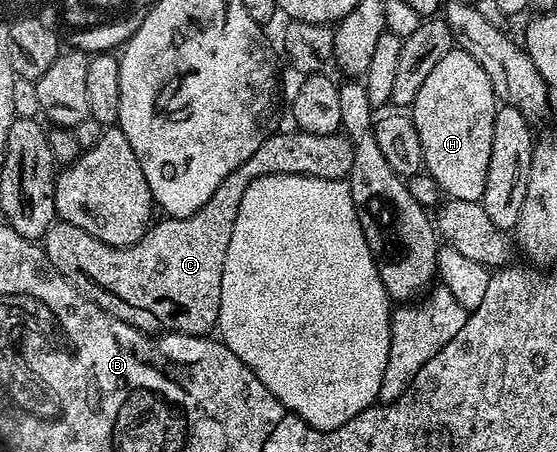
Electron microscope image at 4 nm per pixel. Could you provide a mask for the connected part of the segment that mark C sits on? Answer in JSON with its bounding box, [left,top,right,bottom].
[42,131,354,338]

